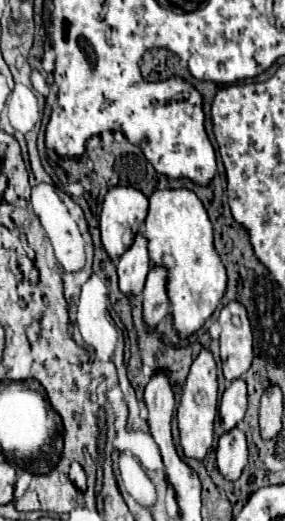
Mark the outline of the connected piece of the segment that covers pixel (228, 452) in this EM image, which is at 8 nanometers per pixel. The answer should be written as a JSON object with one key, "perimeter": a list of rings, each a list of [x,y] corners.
{"perimeter":[[[234,427],[228,433],[224,433],[218,439],[216,447],[216,463],[220,473],[228,481],[236,481],[248,463],[248,447],[246,447],[246,435]]]}

